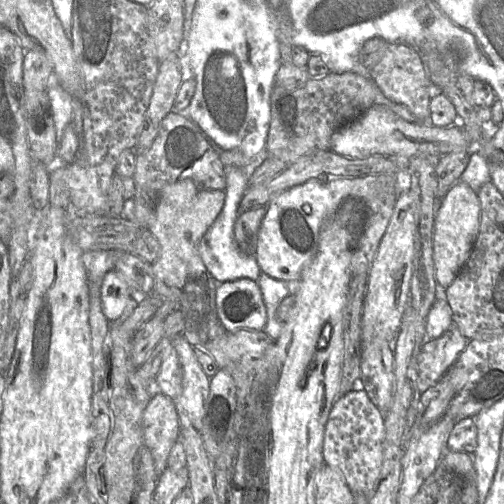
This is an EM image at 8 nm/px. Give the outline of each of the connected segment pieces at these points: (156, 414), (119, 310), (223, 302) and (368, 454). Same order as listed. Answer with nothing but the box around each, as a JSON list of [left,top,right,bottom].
[[143,393,180,476],[101,270,130,323],[216,278,267,332],[323,385,384,498]]

